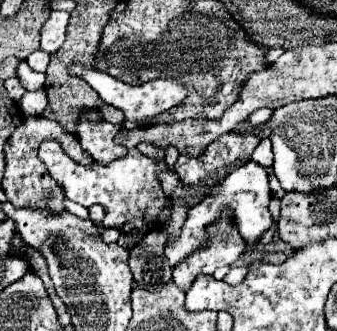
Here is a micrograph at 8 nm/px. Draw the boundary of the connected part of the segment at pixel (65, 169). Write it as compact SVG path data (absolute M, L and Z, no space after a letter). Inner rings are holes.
M44 141L40 145L38 155L46 163L52 179L58 181L58 185L64 189L68 199L72 199L84 207L100 203L106 209L106 217L102 221L104 227L116 227L124 233L130 233L136 229L140 233L148 233L154 227L158 227L156 217L168 203L168 197L164 195L160 181L156 177L160 169L170 171L164 161L156 163L154 159L148 159L142 153L134 153L136 159L126 157L126 161L122 159L122 163L108 163L106 167L100 169L102 177L112 177L112 179L90 179L90 167L78 165L76 161L72 161L56 141ZM80 173L82 173L82 177L80 177Z

